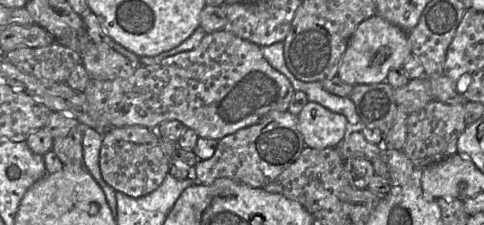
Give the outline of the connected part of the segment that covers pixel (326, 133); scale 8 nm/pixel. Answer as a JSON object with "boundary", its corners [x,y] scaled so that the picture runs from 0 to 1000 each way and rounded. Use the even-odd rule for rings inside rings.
{"boundary":[[[636,449],[614,520],[630,649],[647,662],[698,653],[723,578],[711,511],[653,453]]]}

